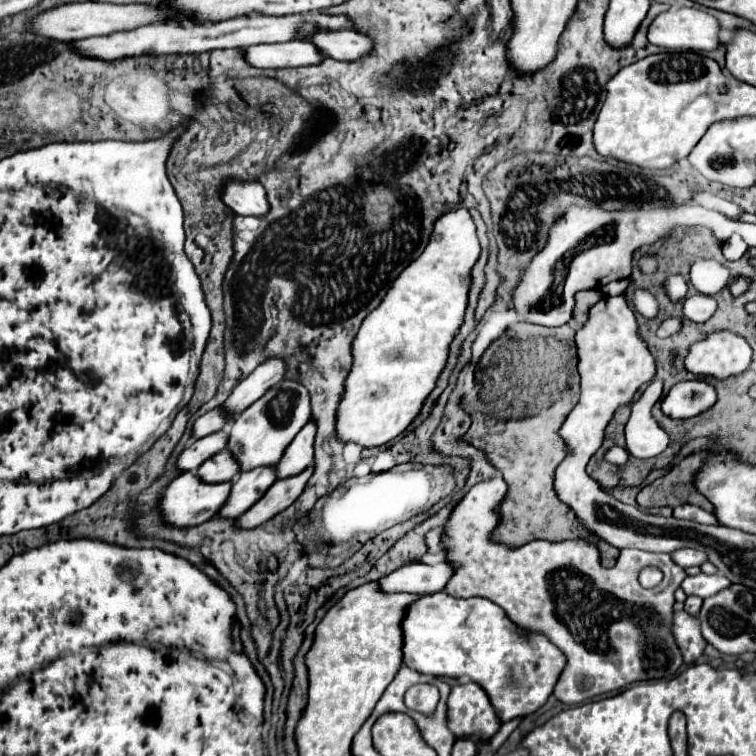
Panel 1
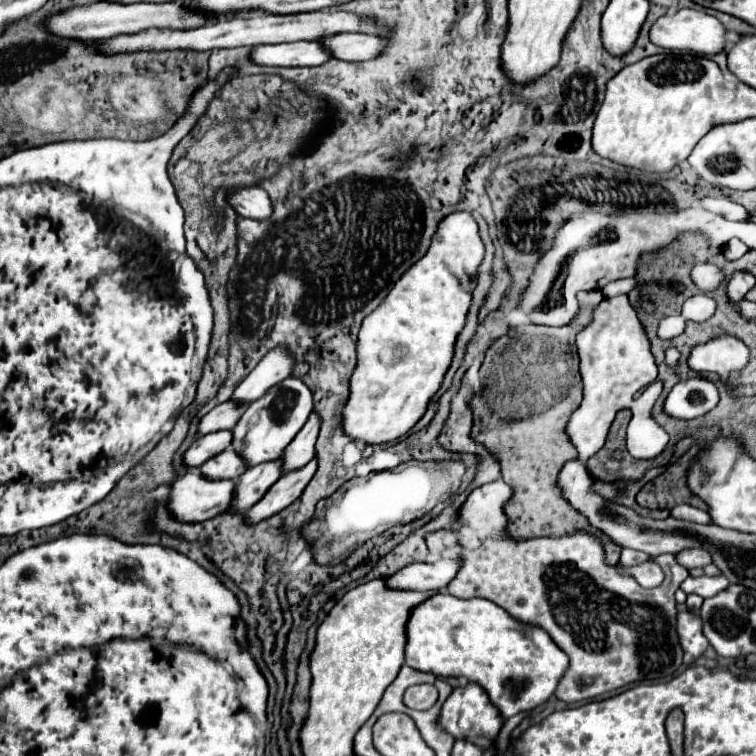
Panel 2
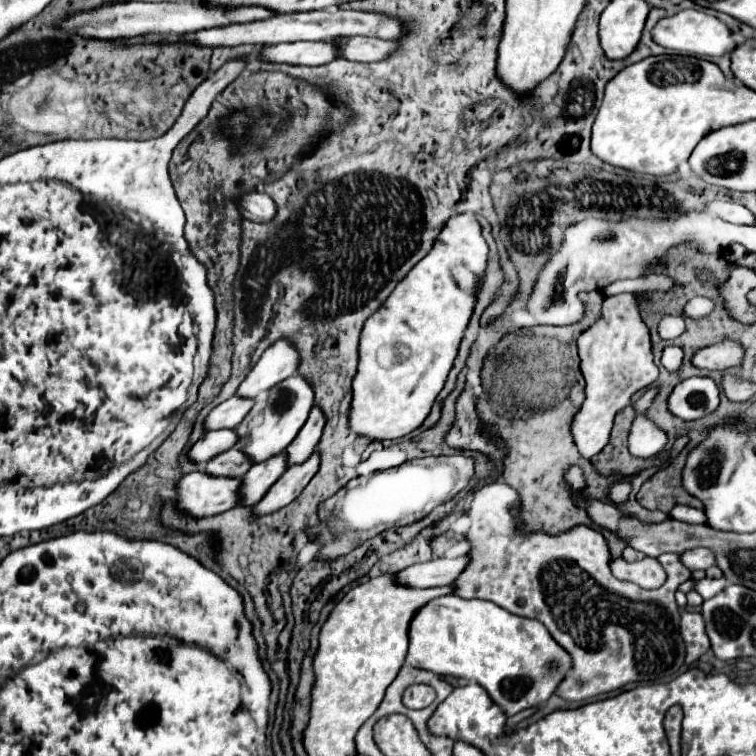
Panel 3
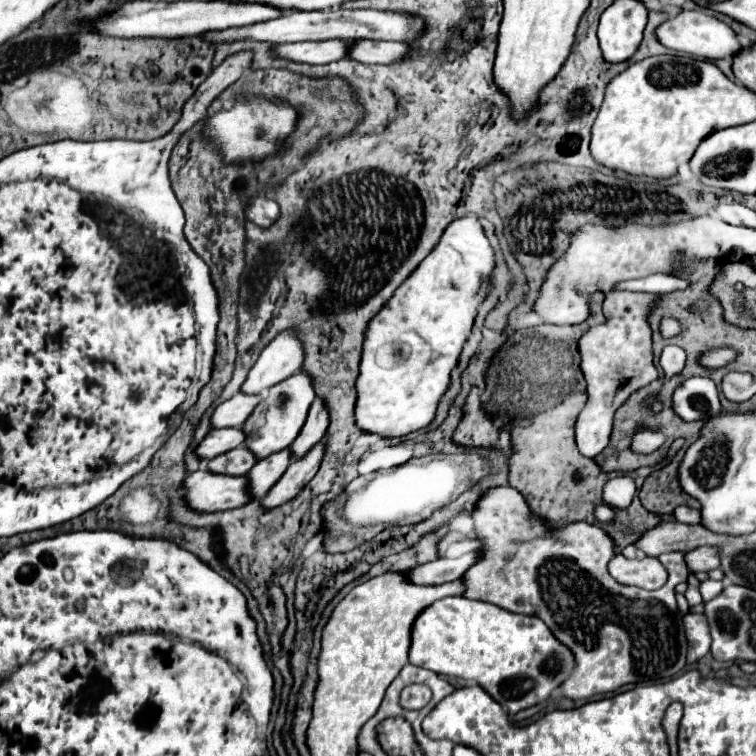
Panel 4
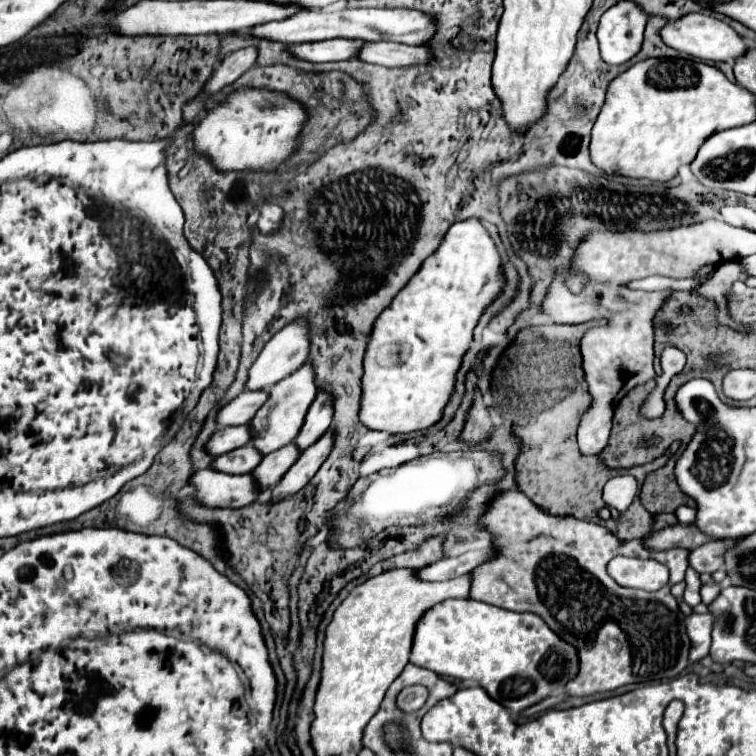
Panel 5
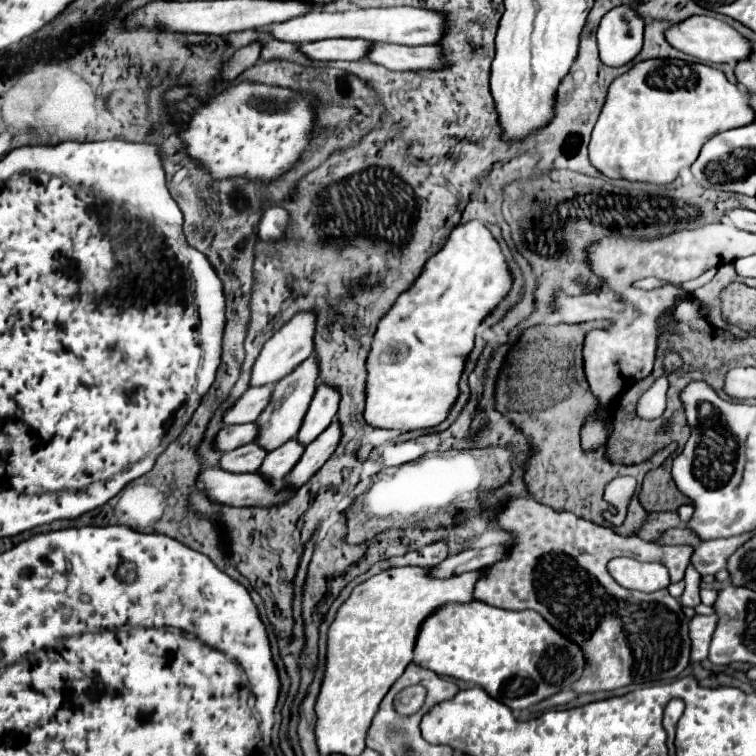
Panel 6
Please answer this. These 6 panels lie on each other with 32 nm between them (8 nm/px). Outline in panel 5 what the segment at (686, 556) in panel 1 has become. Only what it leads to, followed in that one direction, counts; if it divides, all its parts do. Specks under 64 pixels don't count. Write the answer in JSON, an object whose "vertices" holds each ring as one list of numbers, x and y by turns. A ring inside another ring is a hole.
{"vertices":[[726,538,726,540,712,540,708,544,702,544,700,548,690,552,690,566,696,572,706,572,706,574,714,574,716,570,722,568,724,564,724,552,728,548,734,548,738,544,740,538]]}

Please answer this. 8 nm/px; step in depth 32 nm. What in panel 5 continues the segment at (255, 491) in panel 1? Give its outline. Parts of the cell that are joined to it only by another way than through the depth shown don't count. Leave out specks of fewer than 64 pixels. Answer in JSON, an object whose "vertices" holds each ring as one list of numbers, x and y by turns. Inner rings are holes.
{"vertices":[[286,444,284,448,278,448,276,452,268,454,262,458,262,462,258,464,258,468,252,472,252,476,256,476,256,480,260,482,260,486,264,490,274,488,284,472,288,472,288,468,300,458,300,448,296,448,296,444]]}

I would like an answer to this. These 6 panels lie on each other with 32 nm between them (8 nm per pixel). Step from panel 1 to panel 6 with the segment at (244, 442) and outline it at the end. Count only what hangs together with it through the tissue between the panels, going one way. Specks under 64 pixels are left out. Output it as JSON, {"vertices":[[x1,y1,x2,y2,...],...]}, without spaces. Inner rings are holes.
{"vertices":[[316,354,308,356,308,360,304,360,300,366,296,366,294,372,290,372,286,378,282,378,272,394,272,402,268,404,268,408,260,414,260,418,256,420,256,424,260,426,260,434,256,438,256,442,264,448,264,450,274,450,280,444,284,444,286,440,294,438,298,434,298,428,302,424,302,418,308,410,308,404,312,400,312,394,316,390,316,382,318,382,320,370,316,364]]}

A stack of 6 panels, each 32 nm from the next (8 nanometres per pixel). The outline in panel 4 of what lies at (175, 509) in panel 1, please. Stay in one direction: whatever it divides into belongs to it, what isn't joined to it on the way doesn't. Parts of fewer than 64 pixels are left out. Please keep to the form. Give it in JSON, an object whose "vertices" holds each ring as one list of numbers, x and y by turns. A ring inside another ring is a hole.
{"vertices":[[198,470,186,476,184,486,188,488,186,500,192,508,204,510,204,512,216,512,216,510,230,510,240,508,252,500,248,494,248,476,216,476,216,472]]}

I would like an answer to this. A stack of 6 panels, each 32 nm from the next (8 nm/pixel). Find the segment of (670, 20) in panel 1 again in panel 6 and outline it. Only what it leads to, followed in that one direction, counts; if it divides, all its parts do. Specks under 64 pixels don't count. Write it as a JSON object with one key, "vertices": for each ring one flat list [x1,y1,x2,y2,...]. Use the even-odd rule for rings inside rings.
{"vertices":[[690,16,688,20,674,24,666,32,666,38,676,50,690,54,706,64,736,64,740,60,746,60,752,54,752,46,742,34,738,34,726,22,710,18,710,16]]}

